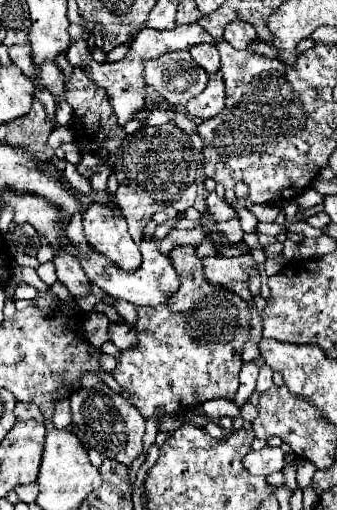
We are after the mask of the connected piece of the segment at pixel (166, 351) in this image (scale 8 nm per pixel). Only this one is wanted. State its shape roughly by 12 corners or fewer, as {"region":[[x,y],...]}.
{"region":[[203,282],[137,308],[139,346],[113,372],[145,420],[233,400],[249,306]]}

